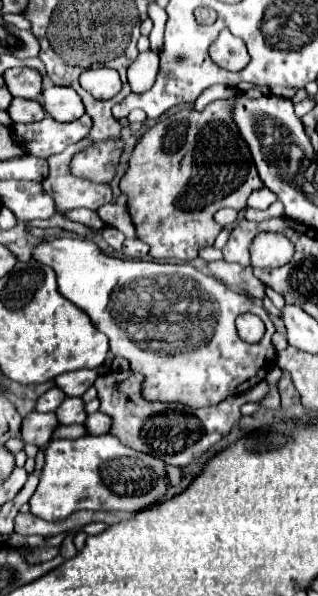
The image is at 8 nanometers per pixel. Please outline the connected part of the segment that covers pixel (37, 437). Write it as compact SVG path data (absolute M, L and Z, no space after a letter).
M32 411L22 421L20 439L24 443L32 443L36 447L44 447L50 441L50 435L52 435L52 431L56 427L58 427L58 421L56 421L56 415L54 413Z

